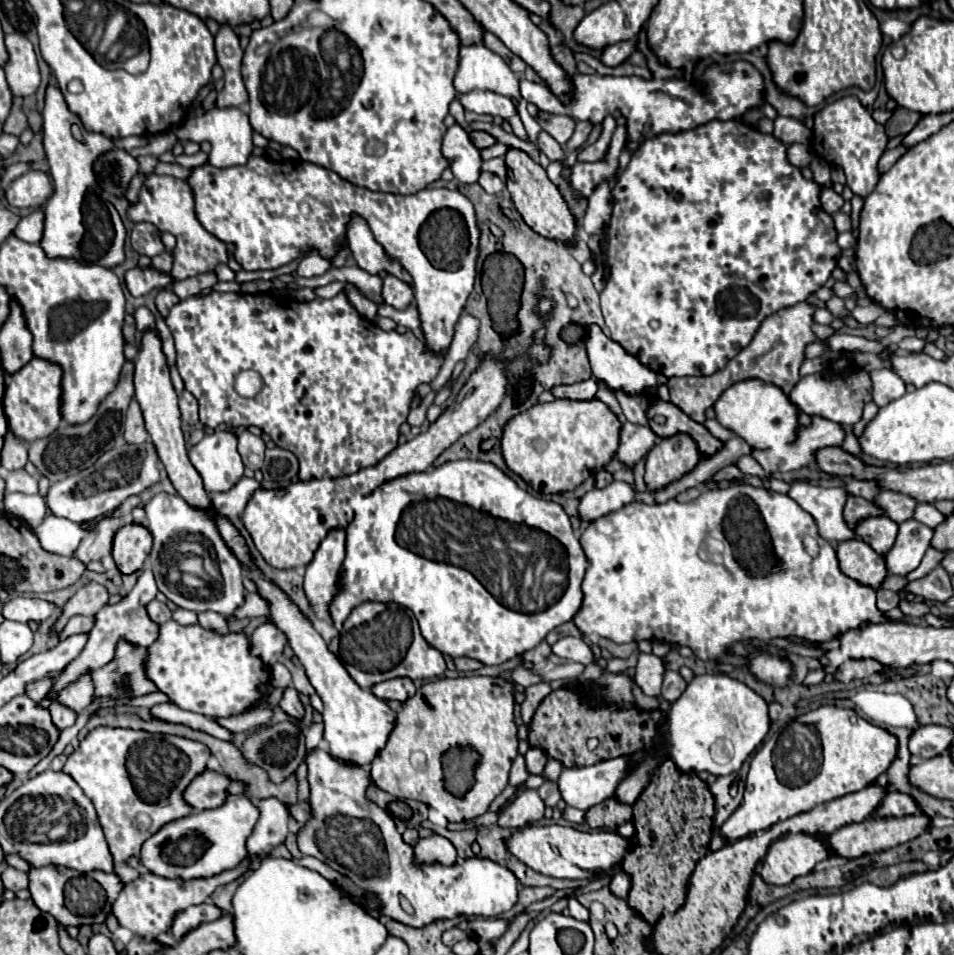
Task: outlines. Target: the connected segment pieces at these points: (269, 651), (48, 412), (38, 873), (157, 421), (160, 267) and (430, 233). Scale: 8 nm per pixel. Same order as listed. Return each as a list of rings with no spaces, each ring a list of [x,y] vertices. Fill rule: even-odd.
[[[262,624],[250,636],[252,640],[252,656],[260,656],[264,664],[274,666],[282,658],[282,650],[286,646],[286,636],[272,624]]]
[[[32,358],[18,372],[8,376],[4,390],[4,414],[8,418],[8,426],[16,438],[24,442],[32,442],[44,436],[50,436],[60,424],[60,402],[62,402],[62,370],[56,364],[50,364],[42,358]]]
[[[42,866],[30,870],[30,892],[34,904],[42,910],[52,914],[62,926],[82,926],[82,924],[100,924],[112,914],[112,905],[118,898],[124,882],[118,874],[104,874],[104,872],[90,872],[82,874],[76,870],[68,870],[64,866]]]
[[[144,332],[142,338],[142,346],[140,346],[140,354],[136,358],[136,372],[134,372],[134,386],[136,386],[136,398],[142,406],[142,414],[144,414],[144,422],[146,422],[146,430],[158,450],[158,456],[168,472],[168,478],[172,482],[172,486],[176,488],[176,492],[194,508],[198,510],[212,510],[212,500],[208,496],[208,492],[204,492],[202,486],[202,478],[196,472],[196,468],[192,466],[192,462],[188,460],[188,452],[186,452],[186,442],[182,436],[182,428],[180,428],[180,408],[178,408],[178,394],[170,382],[170,374],[168,374],[168,366],[166,366],[166,358],[162,354],[160,348],[160,338],[156,336],[156,332]]]
[[[162,252],[160,256],[154,256],[150,266],[152,266],[154,270],[158,270],[158,272],[164,272],[164,274],[168,274],[168,272],[172,270],[172,254],[168,254],[168,252]]]
[[[250,156],[248,164],[232,168],[198,166],[188,182],[194,190],[198,220],[210,234],[236,246],[234,258],[244,270],[274,270],[312,248],[334,258],[346,236],[350,214],[356,212],[370,224],[386,254],[410,272],[428,352],[444,356],[450,348],[456,320],[474,288],[480,238],[474,206],[458,190],[426,188],[410,196],[372,192],[322,166],[310,162],[278,166],[264,156]]]

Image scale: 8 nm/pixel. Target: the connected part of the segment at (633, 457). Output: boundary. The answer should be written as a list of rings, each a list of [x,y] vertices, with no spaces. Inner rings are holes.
[[[626,422],[622,426],[620,448],[616,458],[622,460],[628,468],[632,468],[644,454],[650,452],[654,444],[656,444],[656,434],[650,430],[650,426],[638,426],[638,424]]]

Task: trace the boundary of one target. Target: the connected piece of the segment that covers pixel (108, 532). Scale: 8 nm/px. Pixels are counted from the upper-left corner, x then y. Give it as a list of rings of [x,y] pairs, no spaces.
[[[104,518],[96,524],[96,528],[82,538],[80,546],[72,552],[72,558],[88,564],[92,560],[100,560],[112,552],[112,538],[124,522],[120,518]]]

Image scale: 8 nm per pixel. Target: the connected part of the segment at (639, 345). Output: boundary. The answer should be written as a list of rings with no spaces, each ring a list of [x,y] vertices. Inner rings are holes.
[[[712,120],[708,124],[696,126],[678,134],[662,134],[648,138],[632,154],[630,164],[624,168],[614,190],[614,218],[610,220],[608,234],[604,240],[604,260],[606,260],[606,286],[600,292],[602,314],[606,326],[610,328],[610,338],[624,346],[624,350],[636,356],[644,366],[652,368],[656,374],[666,378],[672,376],[710,376],[722,370],[728,360],[732,360],[742,348],[746,348],[756,334],[762,320],[780,308],[804,302],[830,278],[832,270],[838,266],[840,248],[836,244],[836,228],[832,216],[824,212],[820,204],[820,186],[814,180],[806,180],[800,168],[792,166],[786,158],[786,146],[772,134],[764,134],[752,126],[738,120]]]

